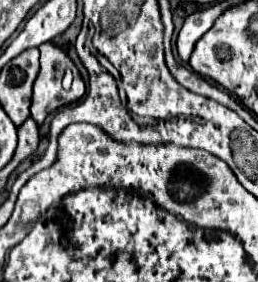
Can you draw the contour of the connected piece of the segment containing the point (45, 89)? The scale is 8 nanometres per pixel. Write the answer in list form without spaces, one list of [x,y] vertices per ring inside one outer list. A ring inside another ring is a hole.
[[[49,41],[49,43],[43,43],[43,47],[39,47],[39,51],[41,51],[41,71],[39,71],[39,77],[35,79],[35,87],[33,87],[31,117],[41,125],[51,111],[81,99],[85,93],[85,83],[75,67],[75,63],[71,61],[71,57],[59,45]],[[63,67],[71,67],[73,75],[75,75],[69,91],[65,91],[61,87]]]

